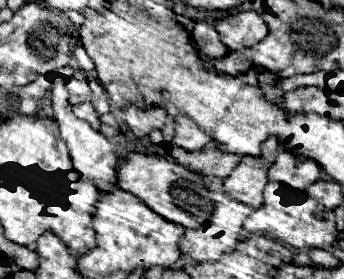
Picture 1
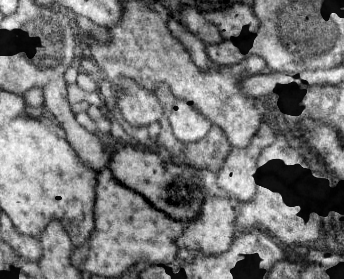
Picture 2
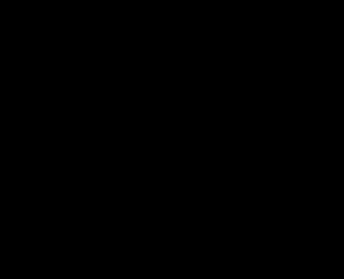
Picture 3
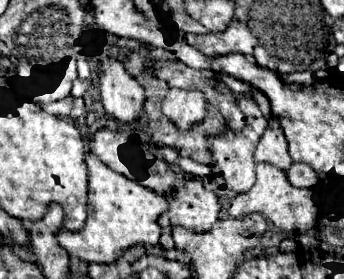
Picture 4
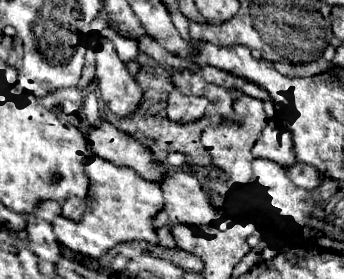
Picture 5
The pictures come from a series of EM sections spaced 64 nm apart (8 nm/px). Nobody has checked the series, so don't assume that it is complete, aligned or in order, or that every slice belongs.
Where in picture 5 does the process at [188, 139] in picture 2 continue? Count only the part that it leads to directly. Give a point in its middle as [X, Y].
[182, 110]

